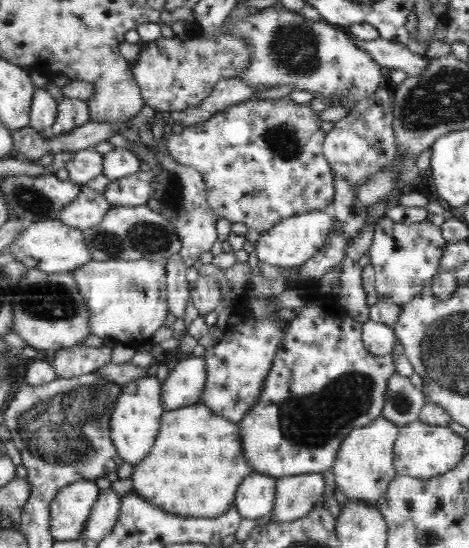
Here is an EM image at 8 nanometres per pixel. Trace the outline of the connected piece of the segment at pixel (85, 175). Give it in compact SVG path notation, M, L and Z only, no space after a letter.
M74 151L64 175L81 186L104 174L104 155L97 151Z

